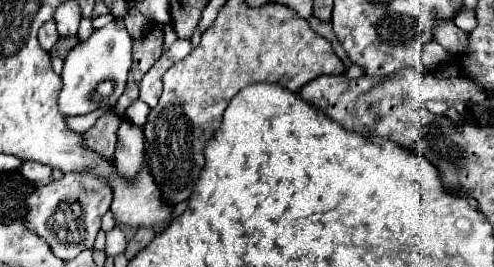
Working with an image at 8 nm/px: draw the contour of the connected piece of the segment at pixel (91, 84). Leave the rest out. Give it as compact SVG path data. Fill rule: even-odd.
M112 20L100 30L94 30L92 36L84 42L80 42L76 48L70 50L70 54L64 60L64 70L60 74L62 78L62 90L58 96L58 108L64 116L80 116L94 112L102 106L114 106L124 92L124 86L128 84L128 72L132 66L132 38L124 26L122 20ZM110 84L110 94L100 94L100 86Z

